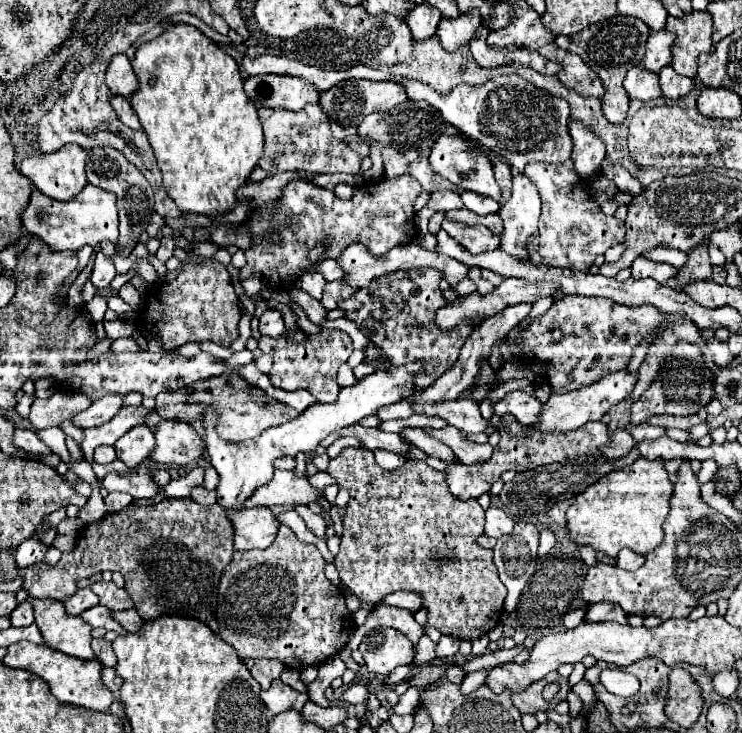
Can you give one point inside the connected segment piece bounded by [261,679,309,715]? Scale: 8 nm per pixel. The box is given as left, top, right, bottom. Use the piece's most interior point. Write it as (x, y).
(279, 697)

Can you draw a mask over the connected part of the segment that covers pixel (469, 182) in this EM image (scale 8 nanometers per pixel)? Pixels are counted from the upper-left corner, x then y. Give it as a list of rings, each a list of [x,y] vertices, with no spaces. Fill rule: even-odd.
[[[441,135],[433,149],[431,149],[431,157],[429,157],[429,163],[431,167],[445,179],[449,179],[453,185],[461,185],[461,189],[469,189],[469,191],[475,191],[479,195],[487,195],[487,197],[493,197],[495,201],[499,201],[499,185],[493,177],[493,165],[491,161],[487,159],[485,153],[481,153],[479,149],[473,149],[463,137],[455,135],[455,137],[447,137],[447,135]]]

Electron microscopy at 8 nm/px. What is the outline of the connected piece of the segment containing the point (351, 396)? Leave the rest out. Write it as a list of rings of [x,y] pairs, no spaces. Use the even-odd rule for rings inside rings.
[[[409,363],[403,367],[391,367],[389,371],[375,371],[373,375],[361,379],[357,385],[353,387],[343,387],[339,391],[339,399],[331,405],[327,403],[315,403],[313,407],[309,407],[307,411],[303,411],[299,417],[271,427],[267,431],[263,431],[263,435],[255,437],[253,441],[243,441],[243,443],[227,443],[223,439],[217,437],[215,433],[215,421],[217,421],[217,413],[215,411],[207,411],[203,415],[203,427],[205,427],[205,441],[207,441],[207,451],[209,451],[209,461],[215,467],[215,471],[219,473],[219,485],[215,489],[217,493],[217,503],[223,509],[233,509],[233,511],[241,511],[243,503],[253,495],[253,491],[265,483],[269,483],[273,479],[273,461],[277,457],[283,455],[291,455],[295,457],[299,451],[311,453],[315,451],[315,447],[321,443],[321,439],[325,439],[329,433],[353,425],[357,421],[361,421],[363,417],[375,415],[375,411],[379,411],[379,407],[385,407],[389,403],[397,403],[401,397],[409,397],[417,391],[415,383],[413,383],[413,375],[421,369],[421,363]]]

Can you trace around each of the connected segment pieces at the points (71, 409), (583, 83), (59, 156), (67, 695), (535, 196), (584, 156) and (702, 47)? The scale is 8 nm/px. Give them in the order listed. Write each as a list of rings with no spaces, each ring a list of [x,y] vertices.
[[[57,391],[49,399],[35,399],[31,407],[29,421],[33,429],[57,427],[59,423],[71,419],[79,411],[85,411],[93,401],[87,395],[75,395],[75,391]]]
[[[553,43],[541,47],[539,53],[547,59],[563,63],[561,71],[557,73],[557,77],[561,79],[563,85],[567,85],[569,89],[573,87],[579,95],[593,95],[593,97],[599,97],[599,99],[603,97],[605,91],[603,91],[601,79],[583,63],[583,59],[579,55],[563,51]]]
[[[63,145],[63,149],[51,155],[23,159],[19,171],[29,177],[43,195],[55,201],[71,201],[87,185],[85,157],[85,149]]]
[[[13,643],[7,649],[7,655],[3,659],[7,667],[13,669],[27,669],[35,675],[43,677],[43,681],[49,685],[49,691],[59,699],[67,701],[71,705],[87,707],[93,711],[109,711],[109,705],[115,701],[113,693],[103,685],[101,681],[101,663],[99,659],[77,659],[71,655],[65,655],[61,651],[55,651],[47,645],[35,645],[35,643]]]
[[[523,173],[513,177],[513,195],[501,205],[499,215],[503,219],[505,231],[501,235],[501,249],[519,259],[529,259],[527,239],[537,231],[537,219],[541,213],[541,199],[535,183]]]
[[[571,121],[569,131],[571,131],[573,143],[575,143],[571,159],[575,163],[577,173],[583,179],[595,177],[595,173],[601,167],[601,161],[605,159],[605,143],[579,121]]]
[[[693,11],[683,19],[667,17],[665,29],[675,33],[675,43],[671,47],[671,53],[673,53],[671,67],[681,75],[695,77],[697,57],[701,53],[713,51],[711,15],[707,11]]]

